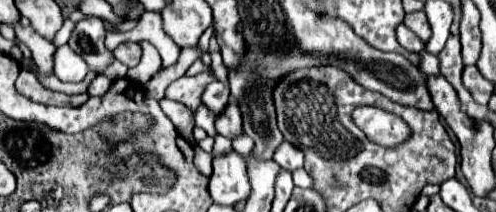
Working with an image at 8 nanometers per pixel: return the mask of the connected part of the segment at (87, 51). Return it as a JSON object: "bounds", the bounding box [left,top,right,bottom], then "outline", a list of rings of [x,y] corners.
{"bounds":[67,16,115,74],"outline":[[[87,16],[75,24],[71,38],[67,42],[77,54],[83,56],[83,60],[89,64],[89,68],[95,74],[99,74],[103,68],[107,68],[115,60],[113,52],[105,48],[103,38],[105,38],[103,20],[95,16]]]}

